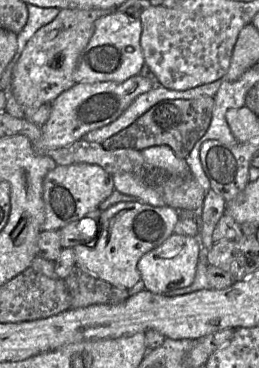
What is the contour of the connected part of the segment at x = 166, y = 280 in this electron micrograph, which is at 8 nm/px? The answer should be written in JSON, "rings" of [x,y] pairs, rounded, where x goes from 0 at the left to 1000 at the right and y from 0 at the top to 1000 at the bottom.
{"rings":[[[664,636],[622,666],[556,690],[529,717],[556,785],[591,799],[641,799],[660,788],[741,772],[776,685],[761,644]]]}

